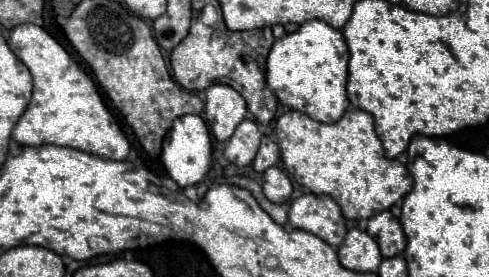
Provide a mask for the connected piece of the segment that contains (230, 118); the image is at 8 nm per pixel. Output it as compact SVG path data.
M210 85L206 89L206 121L212 129L212 135L218 141L228 141L238 127L238 123L246 117L246 101L244 97L232 89L230 85Z

